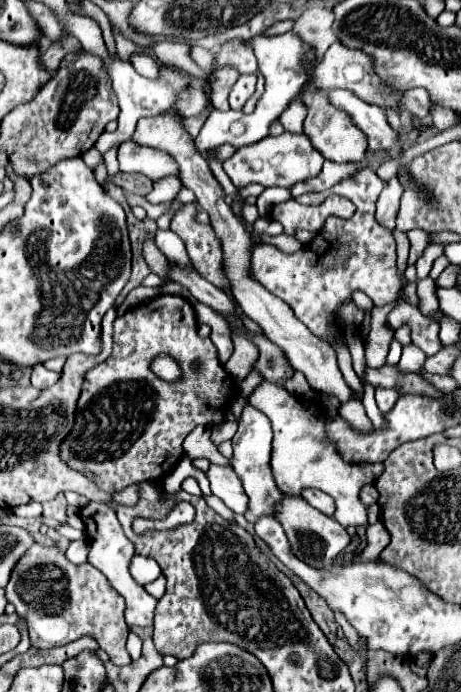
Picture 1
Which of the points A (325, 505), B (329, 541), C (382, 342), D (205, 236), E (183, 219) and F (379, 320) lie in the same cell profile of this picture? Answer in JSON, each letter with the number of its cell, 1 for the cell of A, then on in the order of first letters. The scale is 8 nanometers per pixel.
{"A":1,"B":2,"C":3,"D":4,"E":4,"F":3}

